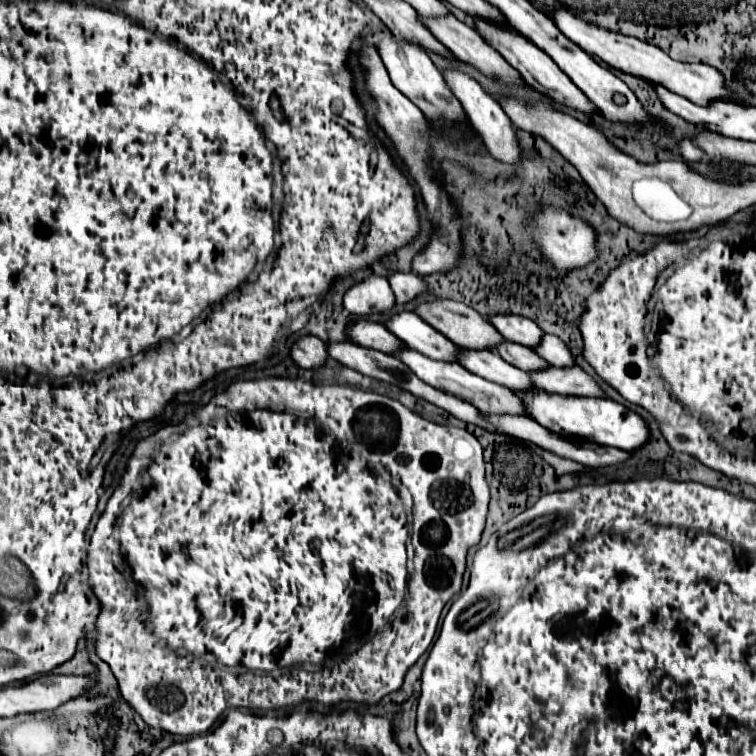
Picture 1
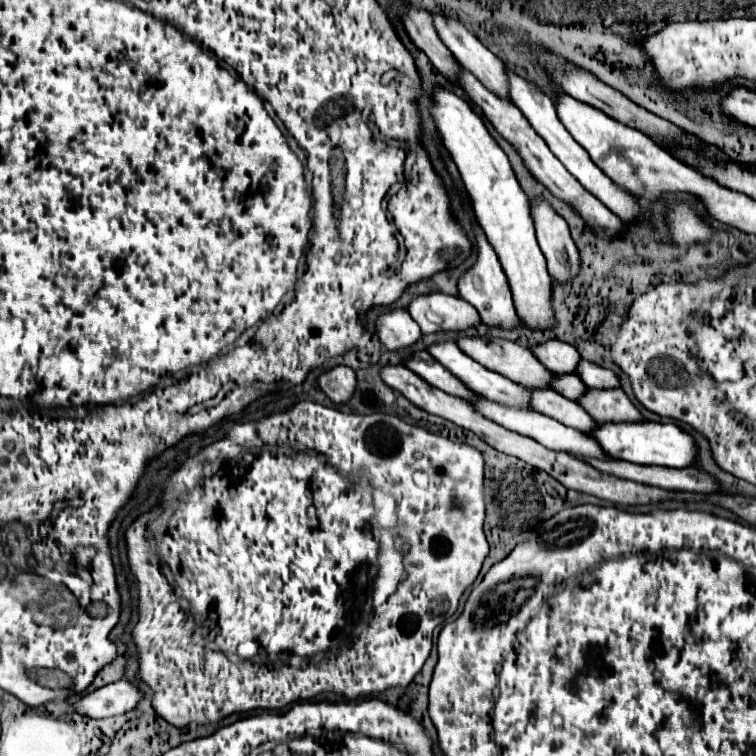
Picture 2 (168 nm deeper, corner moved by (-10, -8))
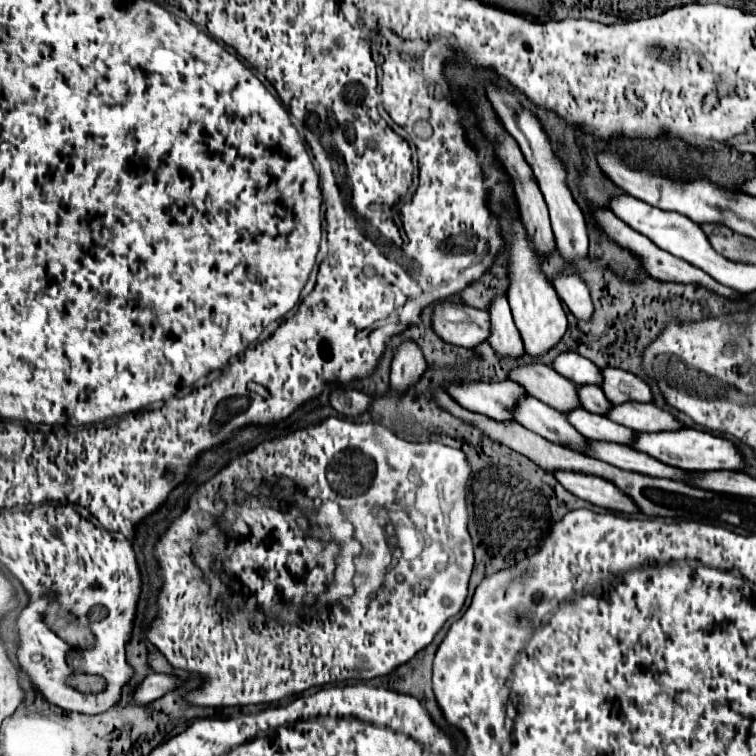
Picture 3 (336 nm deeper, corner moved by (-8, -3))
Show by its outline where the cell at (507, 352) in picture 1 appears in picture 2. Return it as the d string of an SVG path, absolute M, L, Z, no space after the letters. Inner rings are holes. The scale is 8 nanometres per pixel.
M562 373L562 375L554 375L552 381L550 381L550 387L556 389L558 393L562 393L564 397L568 399L574 399L580 397L580 393L584 393L586 385L582 385L580 377L576 377L574 373Z

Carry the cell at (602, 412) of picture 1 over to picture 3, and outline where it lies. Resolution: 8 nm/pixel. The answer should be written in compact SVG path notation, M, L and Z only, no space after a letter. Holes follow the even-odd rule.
M682 428L678 432L656 432L656 434L638 434L634 448L654 456L656 460L676 466L688 472L712 472L712 470L742 470L744 458L740 450L726 438L714 436L710 432L702 432L696 428Z

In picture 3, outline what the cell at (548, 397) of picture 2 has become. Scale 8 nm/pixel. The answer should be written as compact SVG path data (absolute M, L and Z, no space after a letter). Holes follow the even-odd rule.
M584 408L570 412L568 420L582 436L588 436L590 440L616 442L616 444L624 444L624 446L630 446L636 440L634 430L630 430L626 426L618 426L608 416L598 416L598 414L586 412Z

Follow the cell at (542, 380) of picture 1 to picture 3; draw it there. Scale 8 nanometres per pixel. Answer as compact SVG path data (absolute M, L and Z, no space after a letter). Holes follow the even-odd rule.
M626 402L620 406L612 406L608 418L626 428L632 428L634 432L668 432L684 428L684 424L668 410L658 408L656 404L642 402Z

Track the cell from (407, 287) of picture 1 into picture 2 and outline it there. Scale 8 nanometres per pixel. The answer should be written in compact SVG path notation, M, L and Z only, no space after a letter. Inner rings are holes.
M426 293L416 295L408 307L412 319L420 325L422 333L434 333L442 327L442 331L462 331L480 321L478 311L464 299L446 295L446 293ZM428 313L436 313L442 317L442 325L436 325L428 319Z

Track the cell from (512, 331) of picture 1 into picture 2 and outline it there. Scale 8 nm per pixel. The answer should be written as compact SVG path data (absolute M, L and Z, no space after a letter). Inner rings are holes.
M558 339L536 343L532 353L552 373L574 373L576 361L580 359L578 351L572 345Z

